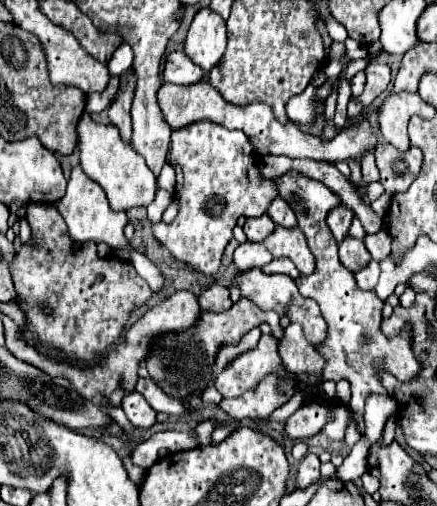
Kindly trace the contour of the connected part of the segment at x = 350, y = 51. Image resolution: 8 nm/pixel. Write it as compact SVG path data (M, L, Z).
M347 39L343 45L345 45L345 59L349 59L349 61L357 61L357 59L367 57L367 49L361 47L357 41Z

